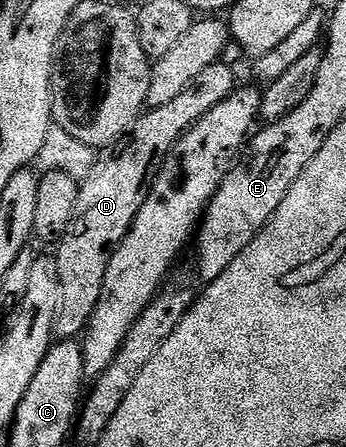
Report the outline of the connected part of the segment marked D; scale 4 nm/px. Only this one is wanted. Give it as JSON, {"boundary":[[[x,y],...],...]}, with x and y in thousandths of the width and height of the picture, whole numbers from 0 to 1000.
{"boundary":[[[639,134],[607,143],[607,152],[590,154],[526,204],[526,215],[491,224],[491,233],[468,233],[468,242],[408,255],[355,309],[280,342],[272,376],[260,376],[254,391],[231,407],[214,483],[156,562],[173,620],[173,687],[150,736],[165,758],[208,761],[240,749],[289,669],[289,647],[324,568],[370,526],[410,465],[451,345],[480,349],[491,342],[497,329],[529,309],[535,291],[595,260],[607,242],[642,233],[685,199],[682,166],[653,141]]]}

